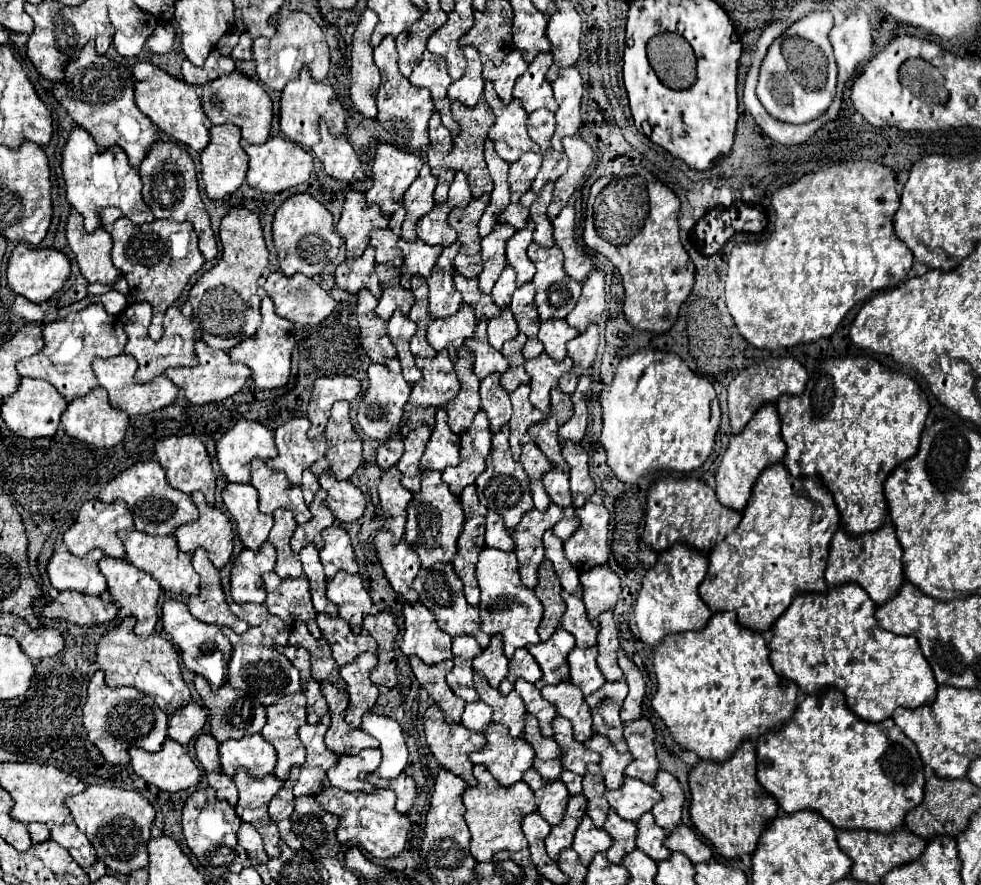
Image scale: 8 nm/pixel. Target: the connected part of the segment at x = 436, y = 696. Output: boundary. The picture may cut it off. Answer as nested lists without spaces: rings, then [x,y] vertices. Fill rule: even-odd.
[[[410,657],[410,667],[420,687],[428,691],[430,699],[444,711],[448,725],[454,729],[456,725],[460,725],[466,701],[456,697],[446,683],[446,673],[452,669],[452,665],[452,661],[442,661],[440,665],[424,665],[418,657]]]

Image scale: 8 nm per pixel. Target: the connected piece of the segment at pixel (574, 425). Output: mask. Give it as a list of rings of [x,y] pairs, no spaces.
[[[586,373],[584,377],[580,377],[578,381],[578,387],[572,395],[572,403],[574,403],[574,415],[570,421],[566,421],[560,429],[558,429],[558,435],[566,441],[574,441],[574,443],[580,443],[580,439],[584,437],[586,433],[586,425],[588,425],[588,407],[586,407],[586,391],[592,383],[592,377]]]

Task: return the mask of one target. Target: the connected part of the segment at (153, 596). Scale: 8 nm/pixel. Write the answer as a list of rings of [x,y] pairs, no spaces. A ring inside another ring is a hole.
[[[104,557],[100,561],[100,571],[104,573],[106,581],[108,581],[108,591],[112,595],[112,599],[128,613],[128,615],[134,615],[136,617],[136,627],[134,627],[134,633],[138,637],[150,637],[154,633],[154,627],[156,627],[156,621],[158,621],[158,601],[160,601],[160,593],[162,593],[162,587],[160,583],[140,571],[138,567],[126,563],[126,561],[116,561],[114,557]]]

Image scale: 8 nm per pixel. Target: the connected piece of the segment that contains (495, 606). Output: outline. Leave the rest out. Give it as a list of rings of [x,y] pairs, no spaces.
[[[486,547],[480,553],[478,565],[476,565],[476,577],[480,585],[480,631],[494,635],[500,633],[504,637],[504,653],[510,659],[518,647],[526,647],[532,643],[538,643],[538,625],[542,619],[542,603],[534,595],[534,589],[528,589],[522,585],[518,575],[518,561],[516,553],[506,553],[500,549]]]

